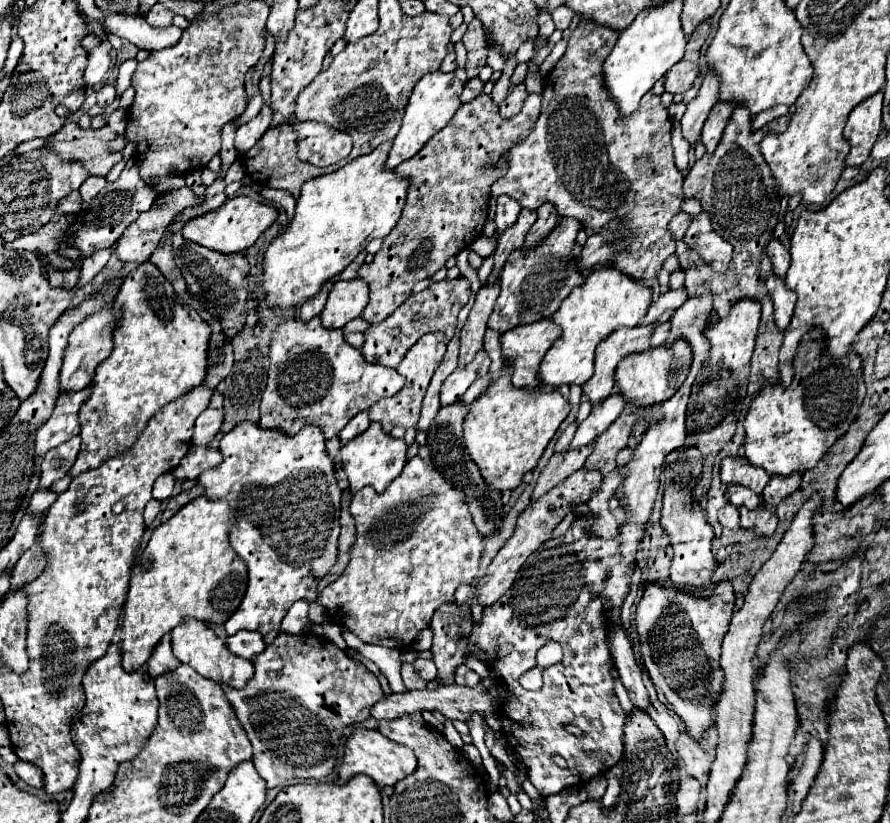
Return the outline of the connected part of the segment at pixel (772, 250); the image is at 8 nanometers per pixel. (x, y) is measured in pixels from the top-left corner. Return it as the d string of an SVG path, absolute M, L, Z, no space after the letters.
M773 239L767 245L767 253L769 253L769 259L773 263L773 273L777 277L785 277L785 273L789 269L789 251L787 251L787 247L779 239Z

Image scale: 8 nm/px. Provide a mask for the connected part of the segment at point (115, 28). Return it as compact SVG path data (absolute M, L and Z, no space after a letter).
M119 13L105 15L105 25L111 35L131 41L135 47L145 51L161 51L177 45L181 29L171 25L165 29L153 29L143 17L121 17Z

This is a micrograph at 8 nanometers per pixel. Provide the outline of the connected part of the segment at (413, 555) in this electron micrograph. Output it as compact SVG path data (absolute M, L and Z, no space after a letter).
M419 455L407 461L403 473L393 479L383 495L375 493L371 487L357 491L351 499L349 511L355 519L355 543L349 551L349 563L337 581L319 593L317 603L327 609L337 625L357 635L363 643L405 649L413 645L423 629L429 627L433 613L443 603L453 603L455 589L461 583L473 583L473 579L477 579L483 535L471 519L463 491L447 483L441 473L435 473L435 465L423 461Z

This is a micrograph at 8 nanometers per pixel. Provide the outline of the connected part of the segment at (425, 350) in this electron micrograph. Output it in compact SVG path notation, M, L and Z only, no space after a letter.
M437 331L437 333L427 333L425 337L421 337L405 355L405 359L397 365L397 371L401 375L407 377L407 383L405 387L393 395L393 397L387 397L387 399L381 399L377 401L377 405L373 405L369 409L369 417L371 421L379 421L383 425L383 431L389 433L393 427L415 427L417 421L419 421L419 411L421 411L421 401L425 397L425 391L429 387L429 381L437 369L437 365L441 363L441 357L445 355L445 333Z

